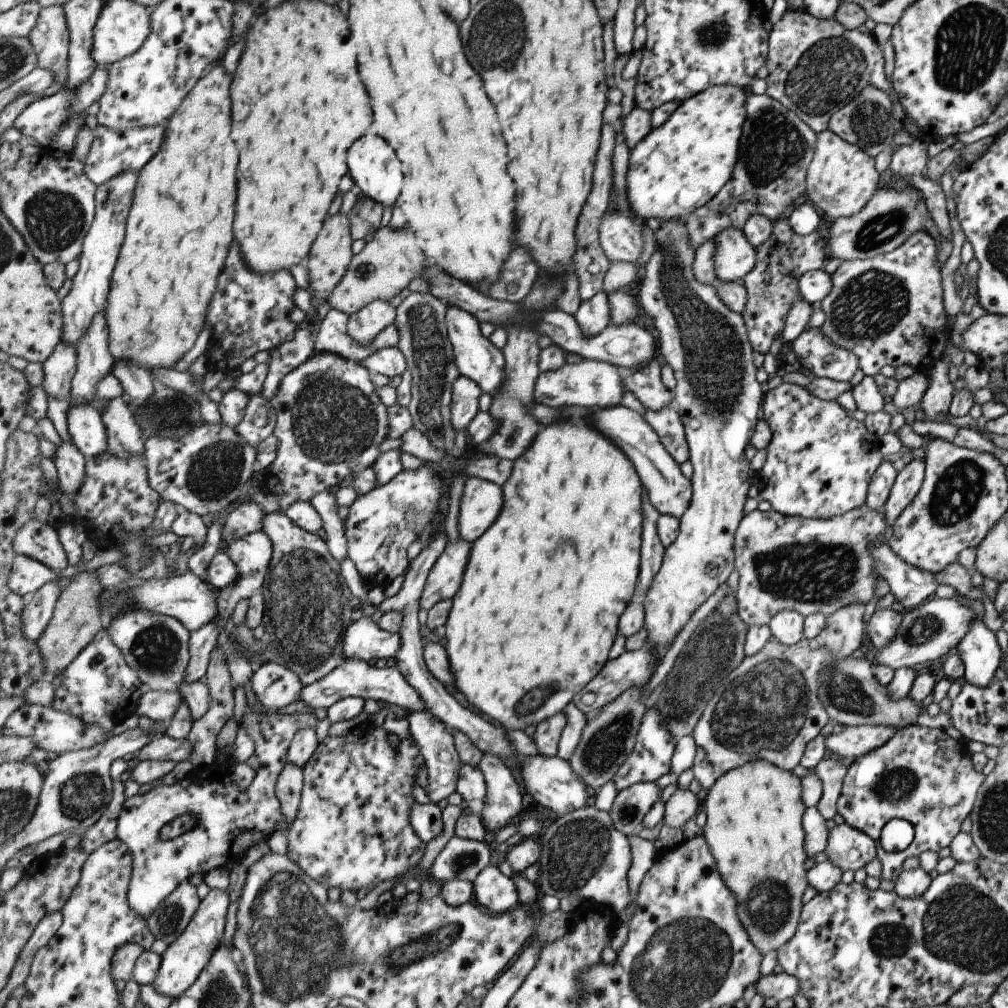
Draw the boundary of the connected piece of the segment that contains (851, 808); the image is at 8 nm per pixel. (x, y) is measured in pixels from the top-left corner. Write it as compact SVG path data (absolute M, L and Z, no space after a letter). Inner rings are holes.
M907 725L877 748L869 750L847 763L840 793L836 802L836 813L850 827L864 832L876 844L876 858L881 864L879 880L892 880L901 872L901 863L909 856L919 856L922 852L939 852L947 848L959 832L959 826L968 816L975 800L977 789L984 779L972 765L970 753L962 739L951 739L943 729L929 729L919 725ZM891 819L905 819L914 828L914 837L905 851L885 852L880 845L880 830Z

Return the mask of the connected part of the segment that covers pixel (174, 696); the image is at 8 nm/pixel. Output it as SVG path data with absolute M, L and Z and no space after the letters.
M146 690L140 700L139 716L147 716L154 723L169 723L177 714L178 706L181 706L183 696L177 693Z

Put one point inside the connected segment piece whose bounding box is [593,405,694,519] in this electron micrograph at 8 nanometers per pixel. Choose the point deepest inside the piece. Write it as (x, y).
(669, 490)

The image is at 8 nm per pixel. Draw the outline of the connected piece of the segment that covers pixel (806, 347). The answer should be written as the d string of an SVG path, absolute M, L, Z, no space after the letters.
M807 327L802 329L799 336L790 343L790 350L802 369L807 369L809 372L820 379L829 379L832 381L848 382L853 376L853 372L858 368L858 358L854 356L850 350L833 344L828 336L821 332L820 328Z

